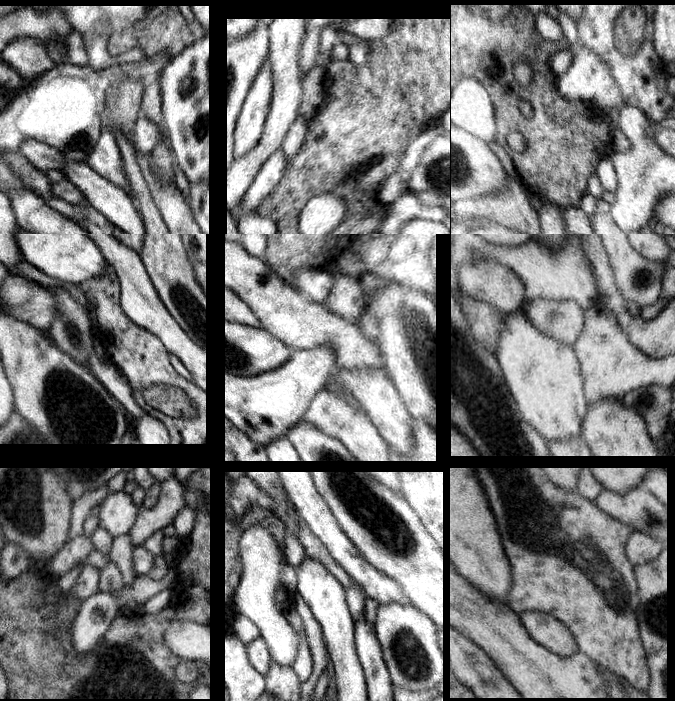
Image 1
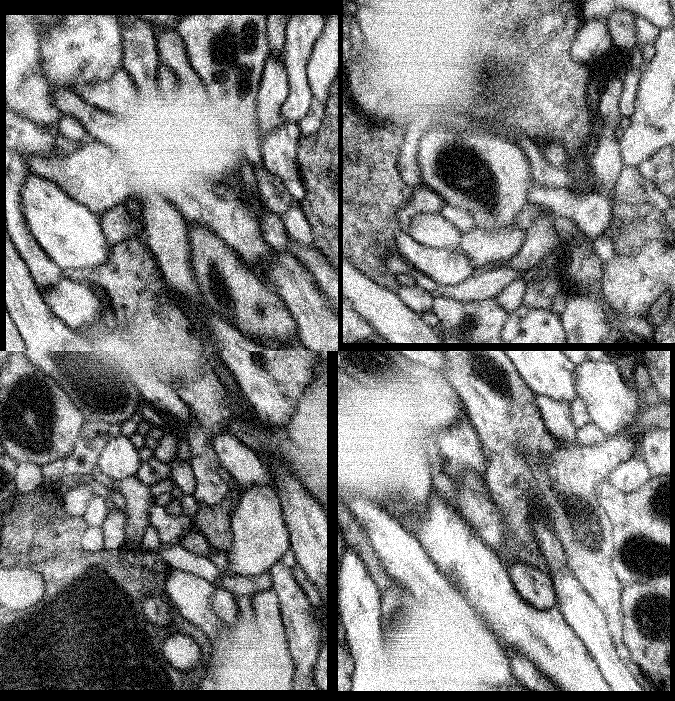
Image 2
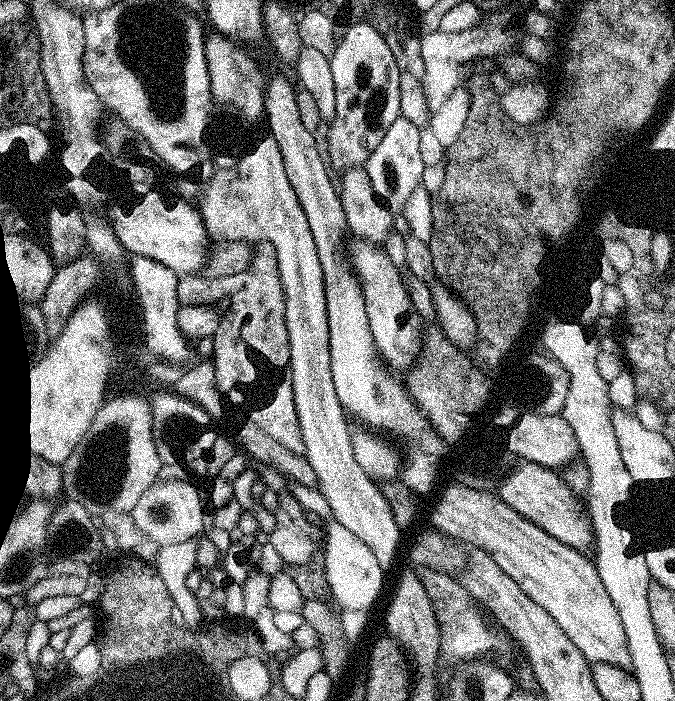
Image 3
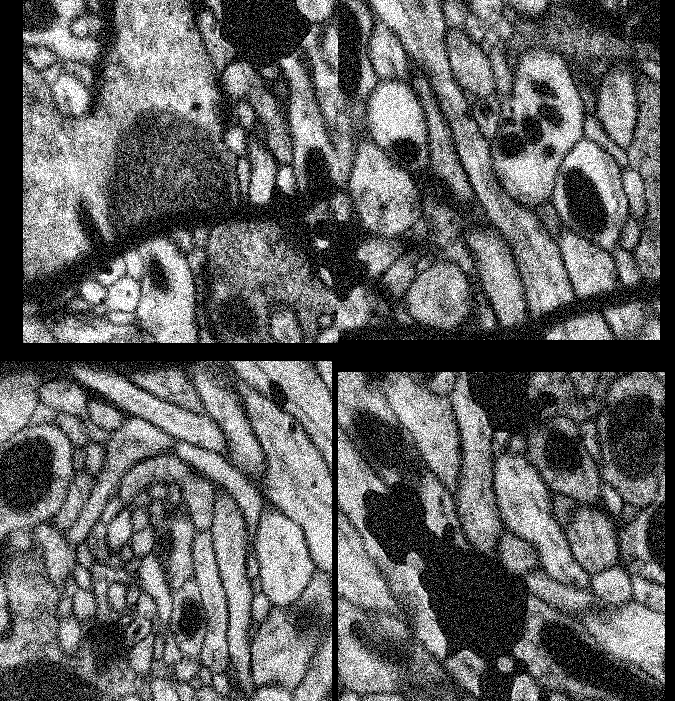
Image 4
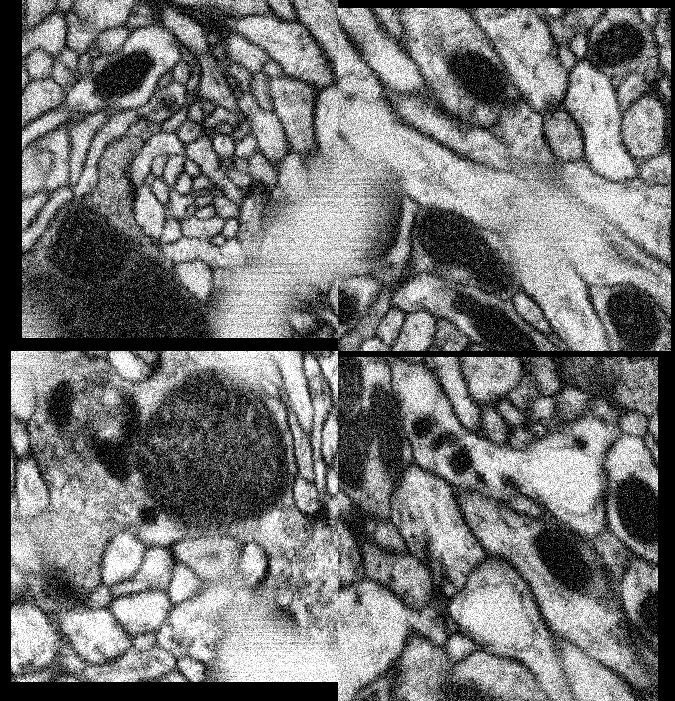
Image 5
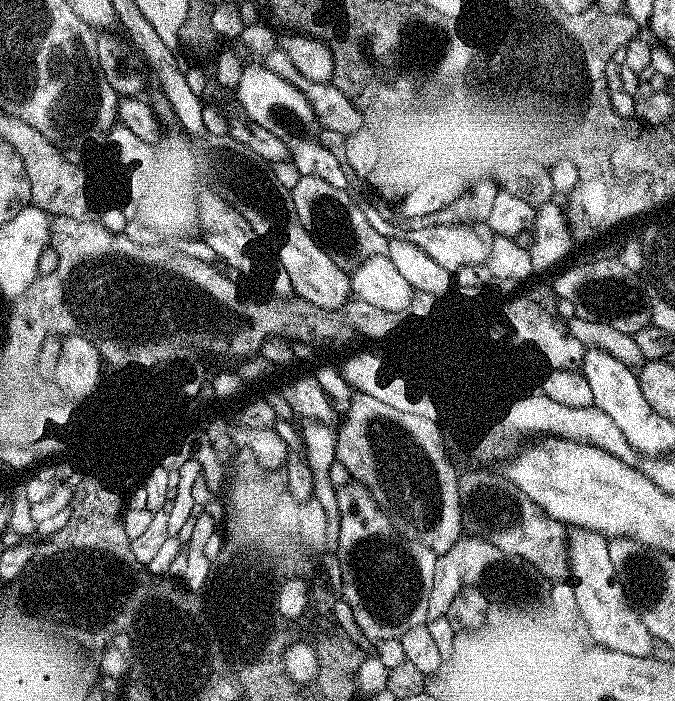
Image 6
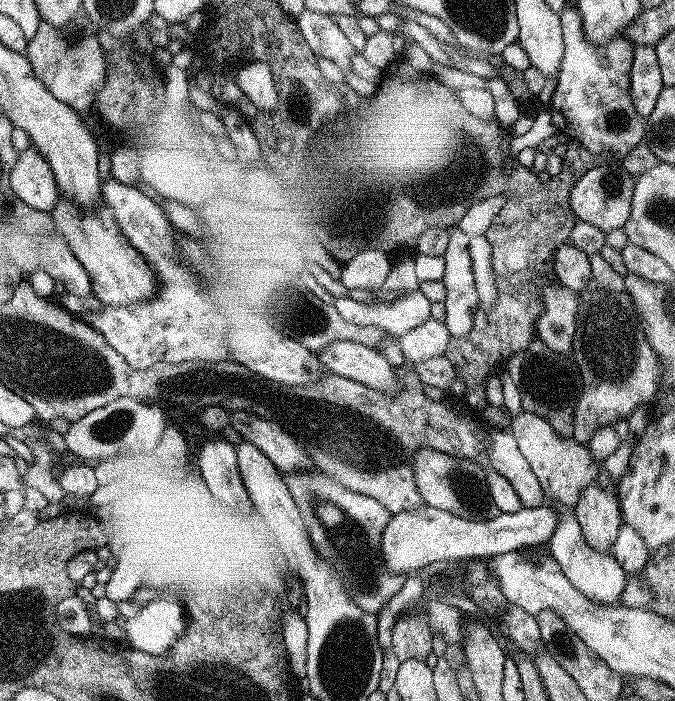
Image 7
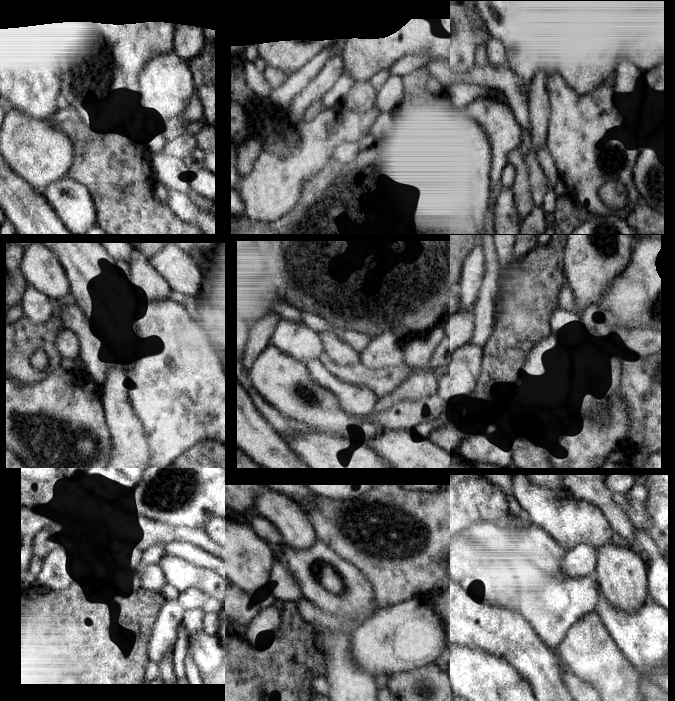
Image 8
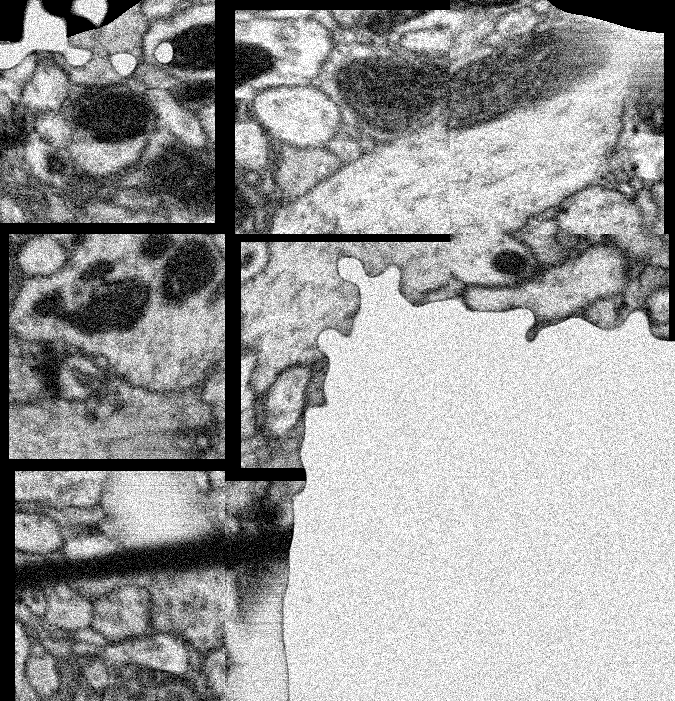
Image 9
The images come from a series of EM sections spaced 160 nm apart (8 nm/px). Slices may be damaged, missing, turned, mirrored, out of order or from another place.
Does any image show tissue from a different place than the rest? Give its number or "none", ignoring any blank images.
9

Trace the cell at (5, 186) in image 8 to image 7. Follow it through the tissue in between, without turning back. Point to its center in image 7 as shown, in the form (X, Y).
(123, 281)

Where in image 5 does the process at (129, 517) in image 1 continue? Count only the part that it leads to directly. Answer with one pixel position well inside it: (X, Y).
(123, 81)

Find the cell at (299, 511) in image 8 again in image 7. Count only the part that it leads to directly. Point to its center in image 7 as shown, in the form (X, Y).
(269, 436)

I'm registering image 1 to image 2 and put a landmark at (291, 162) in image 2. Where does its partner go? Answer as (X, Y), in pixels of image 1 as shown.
(261, 230)

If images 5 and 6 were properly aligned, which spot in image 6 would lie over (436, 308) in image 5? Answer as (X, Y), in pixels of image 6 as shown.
(476, 594)

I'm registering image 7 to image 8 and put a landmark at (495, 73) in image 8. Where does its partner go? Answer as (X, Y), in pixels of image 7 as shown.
(514, 48)

